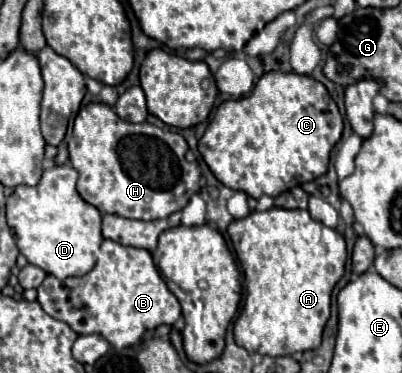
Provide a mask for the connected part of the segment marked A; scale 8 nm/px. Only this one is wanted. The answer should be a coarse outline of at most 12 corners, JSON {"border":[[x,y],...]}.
{"border":[[276,206],[228,234],[250,354],[316,350],[344,236]]}

